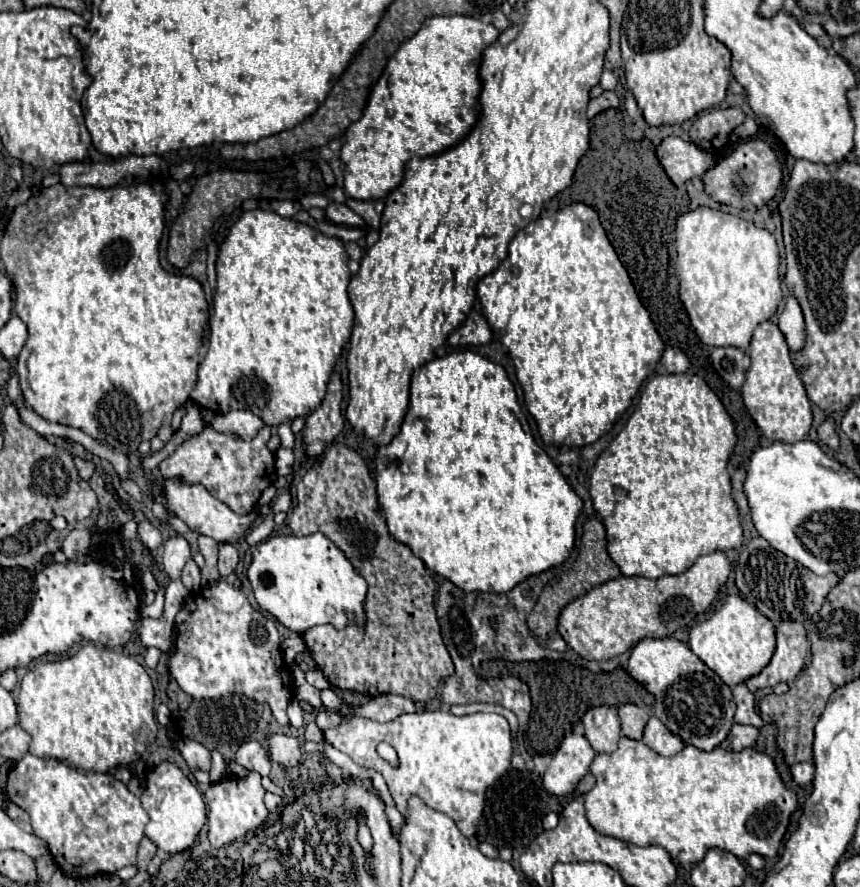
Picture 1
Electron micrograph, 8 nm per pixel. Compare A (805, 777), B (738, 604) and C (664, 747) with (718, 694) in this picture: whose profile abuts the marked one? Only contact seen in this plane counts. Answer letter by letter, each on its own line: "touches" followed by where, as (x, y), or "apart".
A: apart
B: touches (709, 667)
C: touches (667, 728)

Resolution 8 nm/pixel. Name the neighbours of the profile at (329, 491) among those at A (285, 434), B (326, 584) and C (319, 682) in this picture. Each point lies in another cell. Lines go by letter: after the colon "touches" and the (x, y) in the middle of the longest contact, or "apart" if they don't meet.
A: apart
B: touches (353, 569)
C: touches (325, 676)

